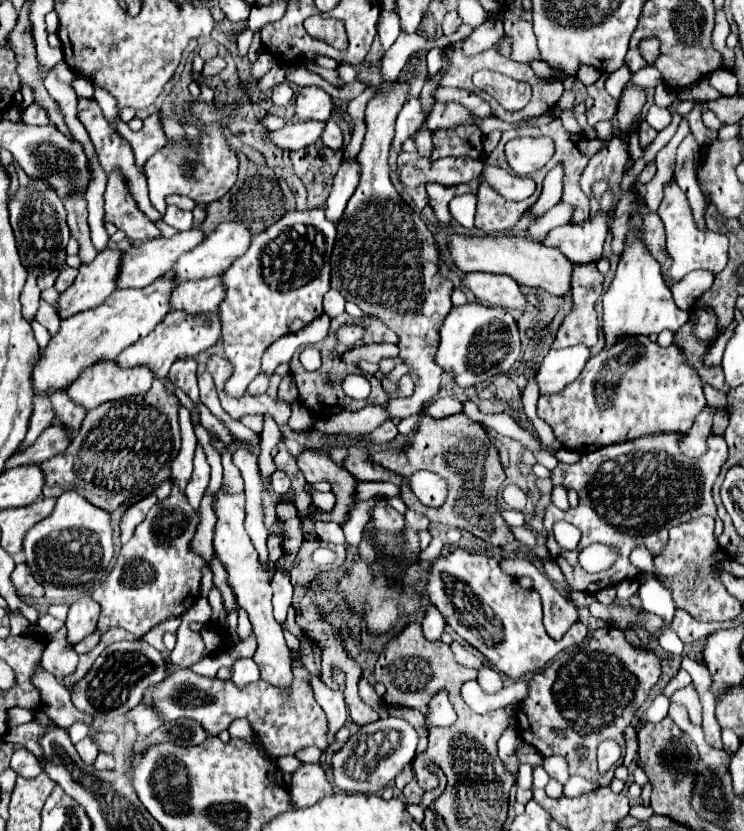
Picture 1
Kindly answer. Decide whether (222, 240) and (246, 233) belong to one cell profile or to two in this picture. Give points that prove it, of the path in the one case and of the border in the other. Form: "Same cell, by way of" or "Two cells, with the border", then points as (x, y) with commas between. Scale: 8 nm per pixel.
Same cell, by way of (225, 244)

